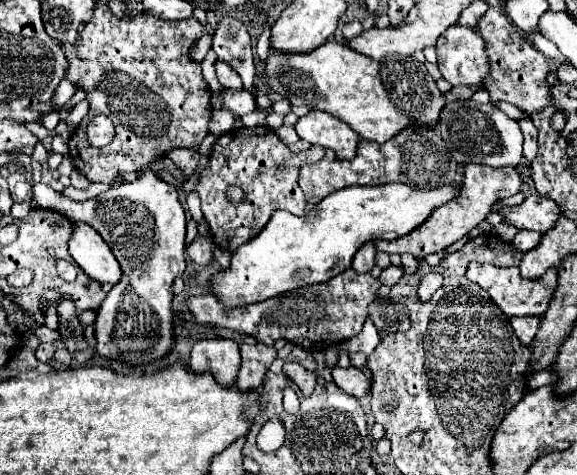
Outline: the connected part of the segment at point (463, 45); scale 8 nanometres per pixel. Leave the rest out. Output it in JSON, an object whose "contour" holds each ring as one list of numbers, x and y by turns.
{"contour":[[459,24,451,26,437,40,435,48,439,56,439,70,453,86,481,84,485,74,489,74,483,38,471,28,463,28]]}

